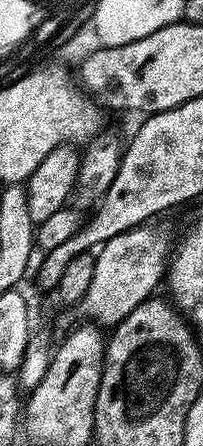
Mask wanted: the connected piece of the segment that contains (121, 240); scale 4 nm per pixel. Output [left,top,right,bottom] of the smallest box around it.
[78,223,174,327]

